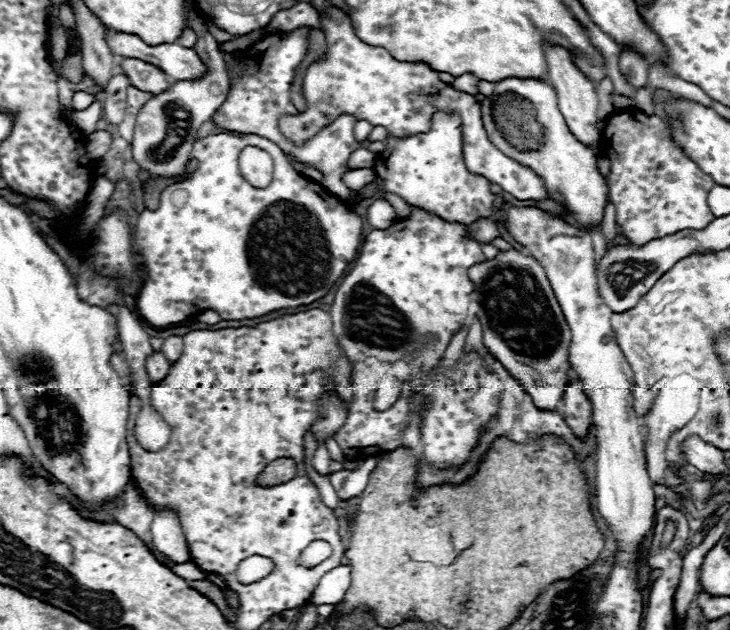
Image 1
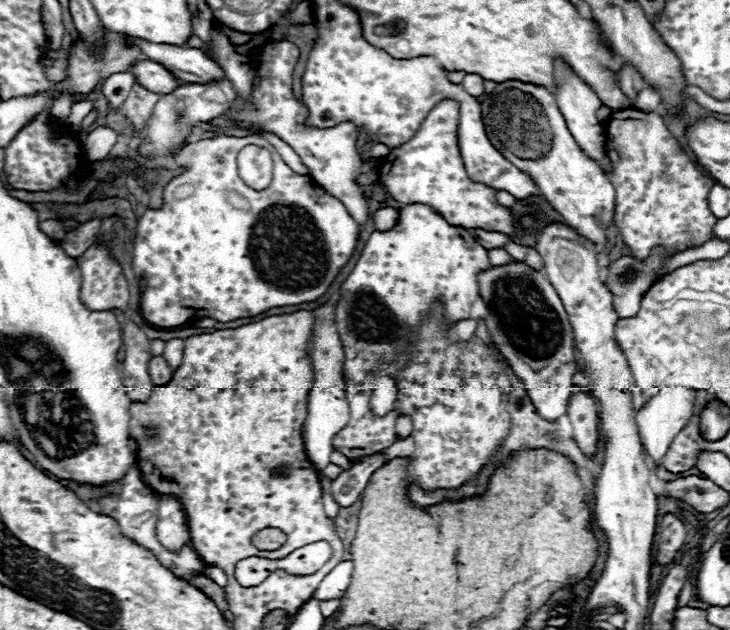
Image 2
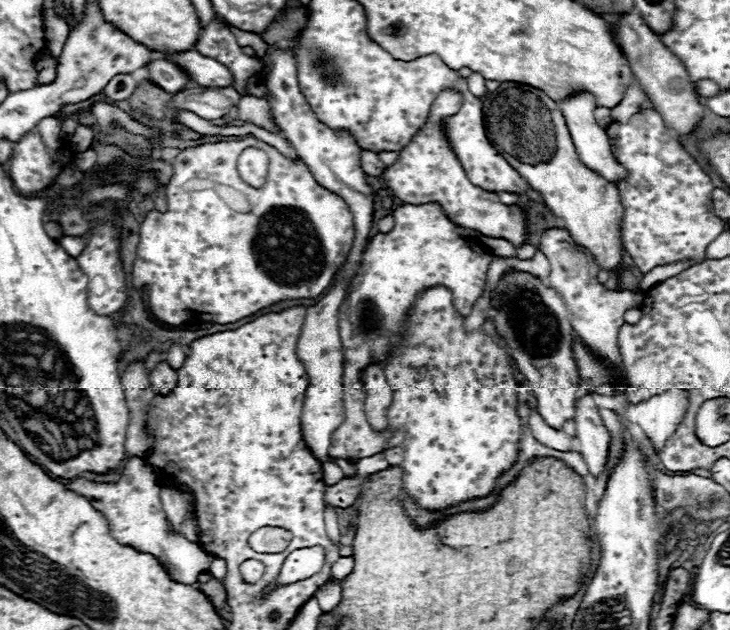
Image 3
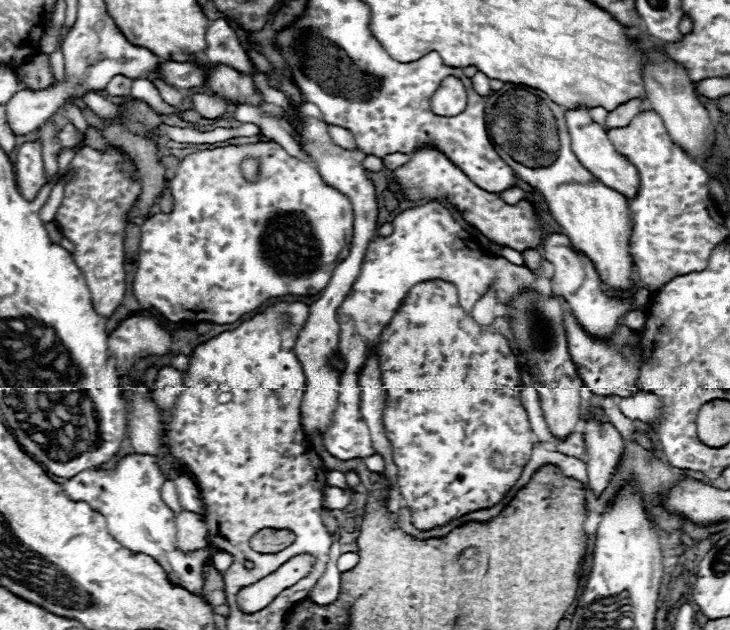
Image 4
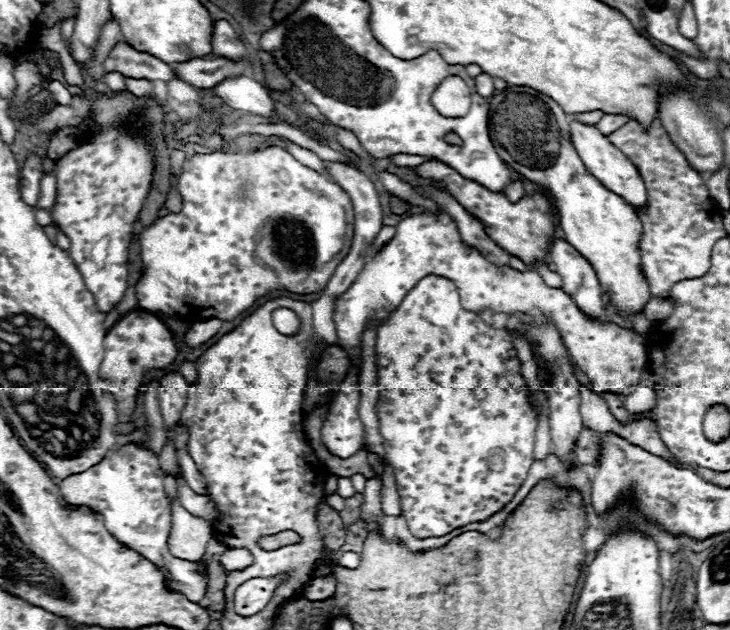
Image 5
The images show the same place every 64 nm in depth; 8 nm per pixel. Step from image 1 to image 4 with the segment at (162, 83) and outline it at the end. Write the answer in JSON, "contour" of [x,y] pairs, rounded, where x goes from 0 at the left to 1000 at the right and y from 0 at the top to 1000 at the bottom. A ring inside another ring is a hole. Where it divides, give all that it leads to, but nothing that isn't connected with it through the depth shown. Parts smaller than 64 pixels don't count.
{"contour":[[[230,98],[216,102],[216,124],[238,140],[266,140],[279,137],[279,114],[263,98]]]}

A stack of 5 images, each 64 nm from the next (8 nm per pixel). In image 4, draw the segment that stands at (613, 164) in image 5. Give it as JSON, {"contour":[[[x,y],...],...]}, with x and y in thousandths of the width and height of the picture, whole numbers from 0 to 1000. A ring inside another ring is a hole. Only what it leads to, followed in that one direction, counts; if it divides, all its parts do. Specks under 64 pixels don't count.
{"contour":[[[795,168],[789,175],[775,175],[775,200],[778,200],[781,219],[784,219],[784,238],[792,248],[795,260],[800,267],[805,267],[830,295],[847,302],[855,311],[868,311],[871,298],[874,298],[874,273],[855,248],[849,248],[841,238],[838,225],[833,222],[830,206],[808,187],[808,171]]]}

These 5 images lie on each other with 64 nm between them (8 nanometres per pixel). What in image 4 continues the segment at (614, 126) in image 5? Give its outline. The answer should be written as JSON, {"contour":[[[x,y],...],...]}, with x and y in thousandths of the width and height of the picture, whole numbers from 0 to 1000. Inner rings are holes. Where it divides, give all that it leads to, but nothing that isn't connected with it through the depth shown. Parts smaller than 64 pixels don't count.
{"contour":[[[868,156],[868,159],[860,159],[858,165],[852,165],[852,168],[847,168],[844,175],[838,175],[838,178],[833,178],[833,187],[830,187],[830,206],[836,206],[836,203],[847,203],[847,200],[858,200],[877,175],[882,175],[882,171],[890,171],[890,165],[888,162],[879,162],[877,156]]]}

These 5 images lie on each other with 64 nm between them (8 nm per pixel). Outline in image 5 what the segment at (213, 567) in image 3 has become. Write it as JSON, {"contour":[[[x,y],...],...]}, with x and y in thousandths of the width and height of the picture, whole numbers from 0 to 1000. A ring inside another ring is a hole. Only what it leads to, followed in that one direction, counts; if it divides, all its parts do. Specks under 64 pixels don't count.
{"contour":[[[312,873],[304,879],[301,886],[301,895],[310,902],[310,905],[332,905],[332,902],[340,902],[345,895],[345,879],[340,873]]]}

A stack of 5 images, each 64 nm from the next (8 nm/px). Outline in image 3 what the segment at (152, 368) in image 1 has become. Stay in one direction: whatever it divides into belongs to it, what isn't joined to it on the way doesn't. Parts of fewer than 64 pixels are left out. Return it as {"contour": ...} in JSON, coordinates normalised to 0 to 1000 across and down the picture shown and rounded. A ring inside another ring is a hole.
{"contour":[[[216,575],[214,584],[205,590],[205,610],[214,625],[230,625],[241,616],[244,594],[238,584],[233,584],[227,575]]]}

